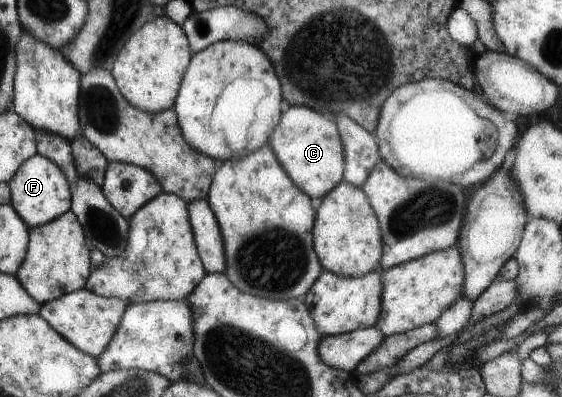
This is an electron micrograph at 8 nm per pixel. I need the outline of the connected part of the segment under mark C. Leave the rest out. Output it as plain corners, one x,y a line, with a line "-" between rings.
291,105
281,114
269,145
291,181
311,199
327,195
343,180
345,154
337,123
332,116
303,105

